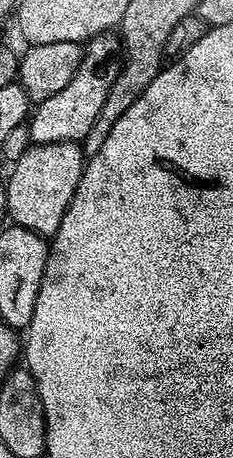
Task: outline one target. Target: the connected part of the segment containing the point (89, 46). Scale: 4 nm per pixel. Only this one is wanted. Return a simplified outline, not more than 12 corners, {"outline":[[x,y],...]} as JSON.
{"outline":[[116,35],[84,45],[75,78],[28,117],[33,144],[81,142],[123,67]]}

